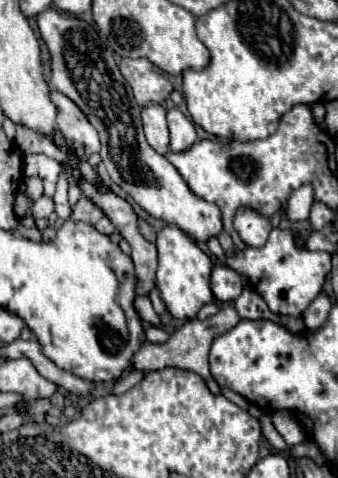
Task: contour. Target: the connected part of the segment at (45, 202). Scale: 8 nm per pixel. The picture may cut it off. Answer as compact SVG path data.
M40 196L38 200L34 200L32 204L32 216L34 218L50 218L50 214L54 212L54 202L48 196Z

